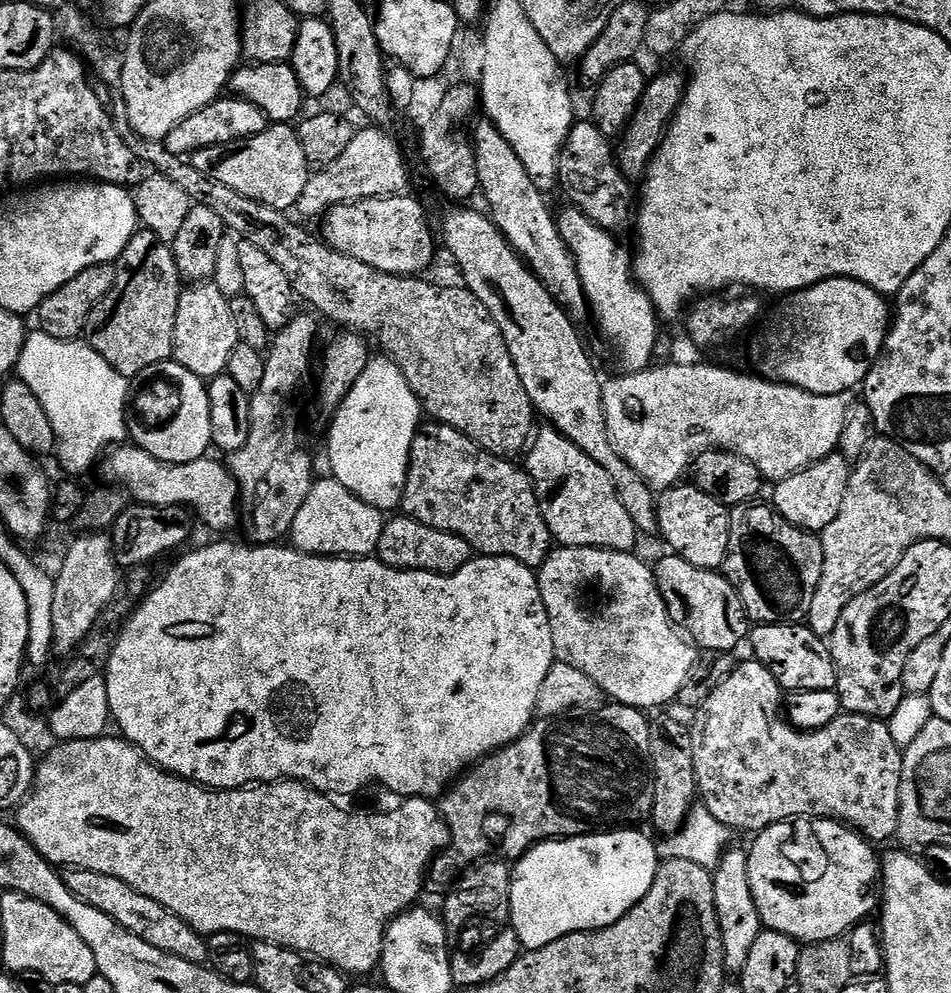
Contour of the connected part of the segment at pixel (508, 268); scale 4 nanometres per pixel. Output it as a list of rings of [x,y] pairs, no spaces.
[[[452,206],[440,224],[441,230],[444,231],[444,244],[448,247],[449,254],[456,259],[461,274],[464,275],[463,287],[468,288],[477,296],[494,318],[494,322],[498,324],[506,340],[506,346],[509,347],[510,357],[513,358],[518,375],[522,378],[522,383],[532,399],[535,411],[541,417],[544,415],[548,419],[545,421],[551,427],[561,432],[570,442],[574,442],[578,450],[594,458],[594,462],[598,462],[598,466],[602,466],[602,470],[610,474],[616,487],[616,496],[622,502],[622,506],[626,506],[626,514],[630,514],[637,533],[655,533],[658,528],[656,523],[657,493],[622,459],[616,447],[612,445],[604,413],[602,376],[596,373],[596,368],[592,365],[587,350],[584,349],[584,340],[580,337],[579,330],[576,329],[579,327],[546,290],[546,286],[542,286],[542,282],[521,260],[520,255],[508,245],[508,239],[497,230],[491,215],[481,212],[471,212],[468,206]]]

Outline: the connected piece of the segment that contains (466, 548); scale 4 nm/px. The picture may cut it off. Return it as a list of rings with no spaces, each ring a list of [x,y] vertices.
[[[403,514],[393,515],[385,523],[375,555],[391,568],[401,568],[404,572],[433,572],[439,576],[449,576],[452,572],[462,570],[462,566],[474,558],[472,547],[458,538],[458,534],[434,530]]]

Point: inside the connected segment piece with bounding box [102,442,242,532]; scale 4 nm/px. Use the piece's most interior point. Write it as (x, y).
(207, 488)

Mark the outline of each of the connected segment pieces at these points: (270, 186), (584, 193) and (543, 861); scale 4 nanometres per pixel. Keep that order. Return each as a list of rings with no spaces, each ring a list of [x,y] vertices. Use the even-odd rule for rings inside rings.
[[[289,123],[269,125],[262,134],[252,136],[249,140],[206,147],[205,150],[196,151],[190,162],[208,178],[229,186],[243,197],[283,212],[297,205],[312,175],[305,151],[302,150],[300,135]]]
[[[591,119],[573,123],[570,134],[560,151],[558,184],[564,187],[571,203],[580,209],[602,230],[613,234],[631,233],[637,209],[634,207],[634,188],[628,177],[622,174],[617,153],[611,139],[604,136]]]
[[[605,830],[590,836],[569,836],[563,840],[546,840],[543,844],[535,844],[527,854],[515,861],[512,887],[508,894],[508,906],[510,917],[512,916],[510,927],[518,934],[521,949],[535,950],[542,946],[550,946],[550,942],[558,942],[558,938],[566,938],[566,934],[597,932],[600,928],[605,928],[614,922],[618,922],[631,908],[638,906],[638,902],[642,902],[642,898],[646,898],[650,886],[654,886],[656,871],[660,869],[662,863],[658,844],[655,844],[646,833],[640,831],[644,830]]]

